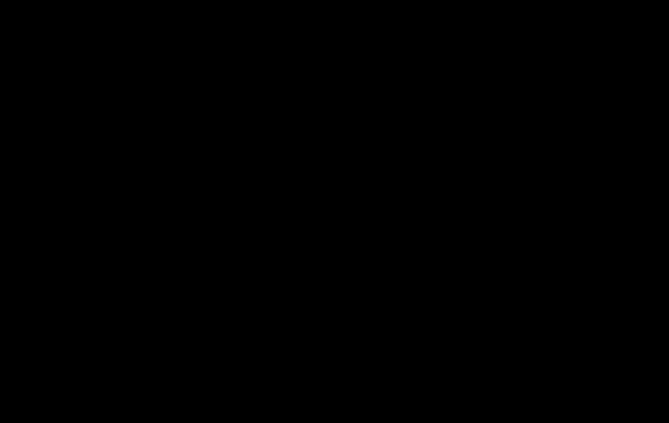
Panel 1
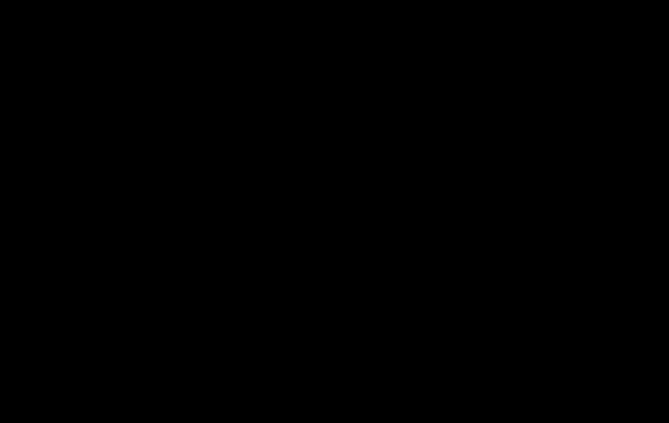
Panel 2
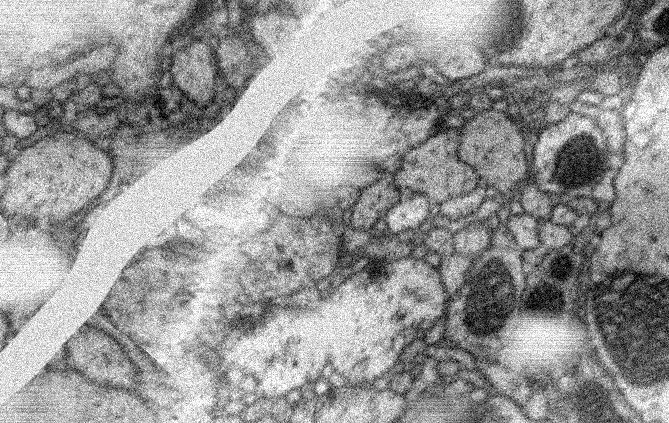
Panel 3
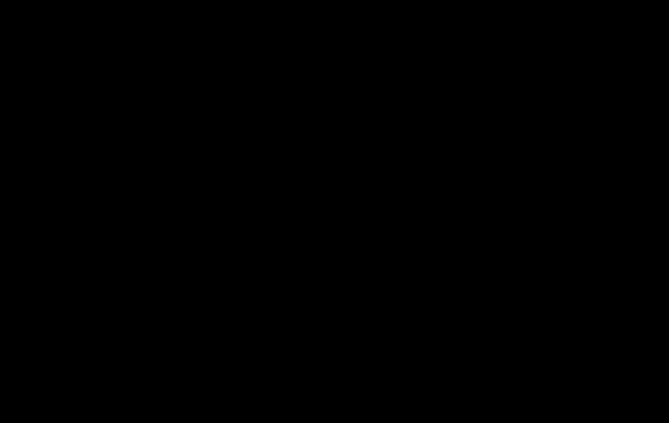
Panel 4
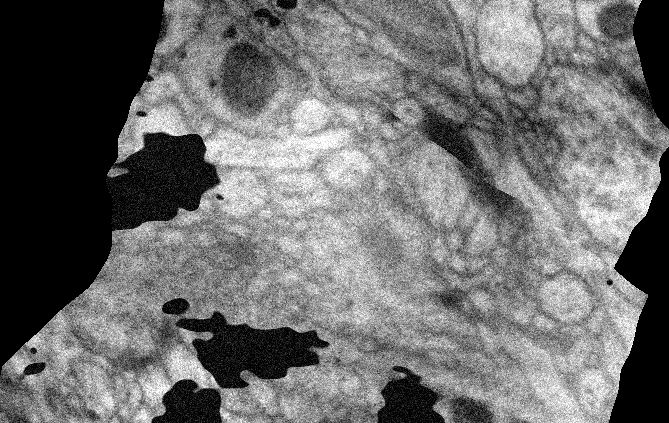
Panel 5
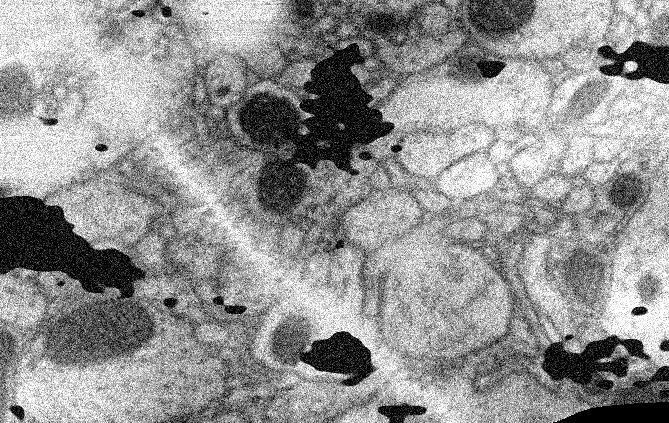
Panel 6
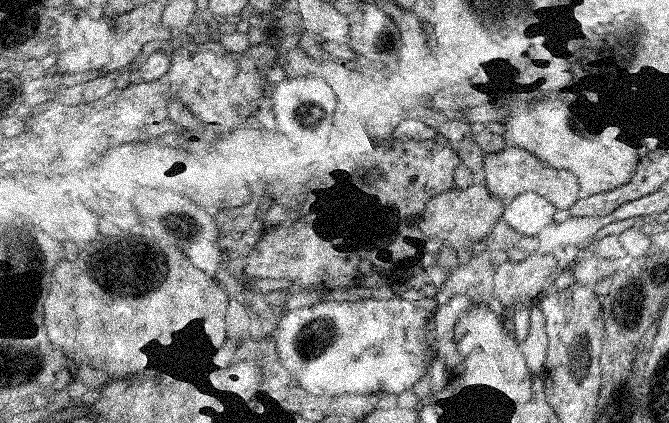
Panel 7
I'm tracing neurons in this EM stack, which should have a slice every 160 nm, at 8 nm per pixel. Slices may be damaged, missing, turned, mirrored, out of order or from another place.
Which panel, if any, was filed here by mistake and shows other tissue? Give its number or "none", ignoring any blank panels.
5

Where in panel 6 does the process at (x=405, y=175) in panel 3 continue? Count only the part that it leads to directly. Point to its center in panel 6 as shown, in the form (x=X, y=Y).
(x=427, y=155)

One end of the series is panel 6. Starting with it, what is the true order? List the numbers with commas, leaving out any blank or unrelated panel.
6, 7, 3

